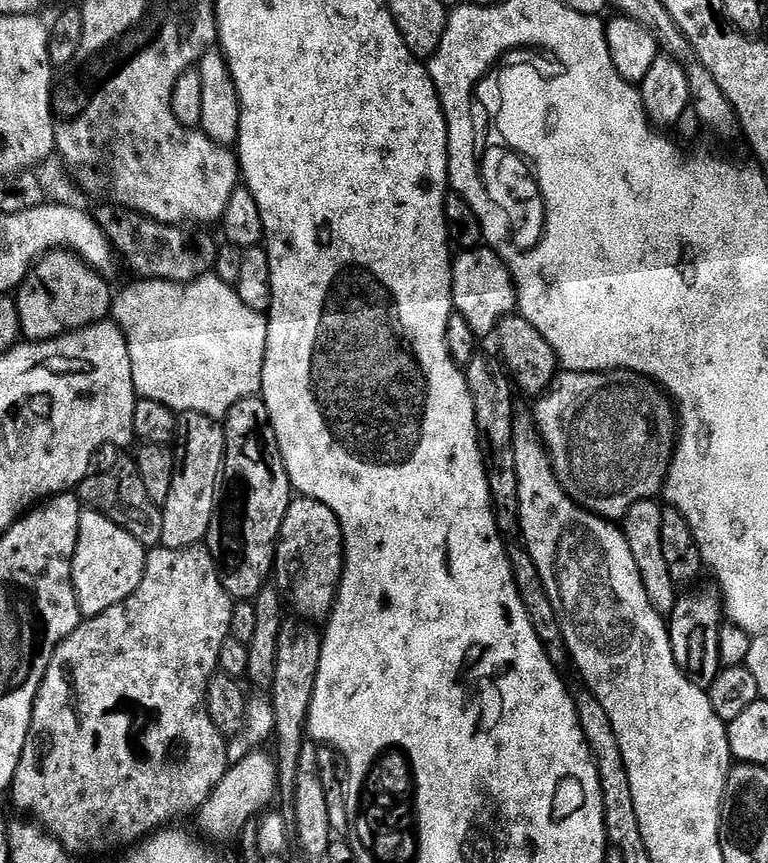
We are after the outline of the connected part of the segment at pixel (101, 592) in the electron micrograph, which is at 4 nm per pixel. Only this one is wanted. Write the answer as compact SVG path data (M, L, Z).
M81 511L72 562L72 585L76 591L81 617L100 616L110 610L110 606L134 594L144 577L145 559L145 545L139 544L129 532L122 530L122 526L118 526L101 512Z

